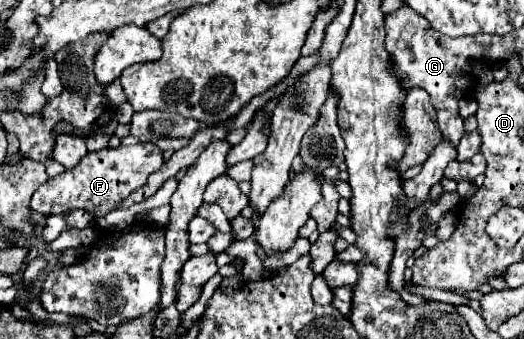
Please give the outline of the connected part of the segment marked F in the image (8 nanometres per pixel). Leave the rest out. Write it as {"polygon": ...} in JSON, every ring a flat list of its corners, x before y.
{"polygon":[[139,142,135,146,119,146,119,148,105,148,105,150,99,150,99,152,89,152,85,158,81,158,81,162,75,168,65,170,61,176,49,178,33,194,31,208,39,214,61,214,69,208,83,208,83,210,89,210,95,218,105,216,107,212,115,210,115,206,125,196,129,196,129,192,133,192,133,188,139,188,141,184,145,184,147,176,151,172,157,172,157,168,161,168,161,164,163,164,163,150,159,146,151,144,151,142]]}

